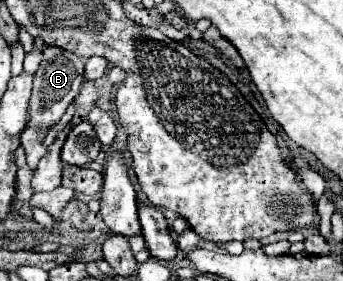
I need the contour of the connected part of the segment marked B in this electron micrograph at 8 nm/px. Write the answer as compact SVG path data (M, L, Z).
M44 46L42 62L40 62L40 68L34 76L28 126L40 126L40 128L48 126L48 128L52 128L62 118L62 114L70 106L70 102L76 98L82 82L84 82L84 60L82 58L74 56L72 52L62 50L58 46Z

